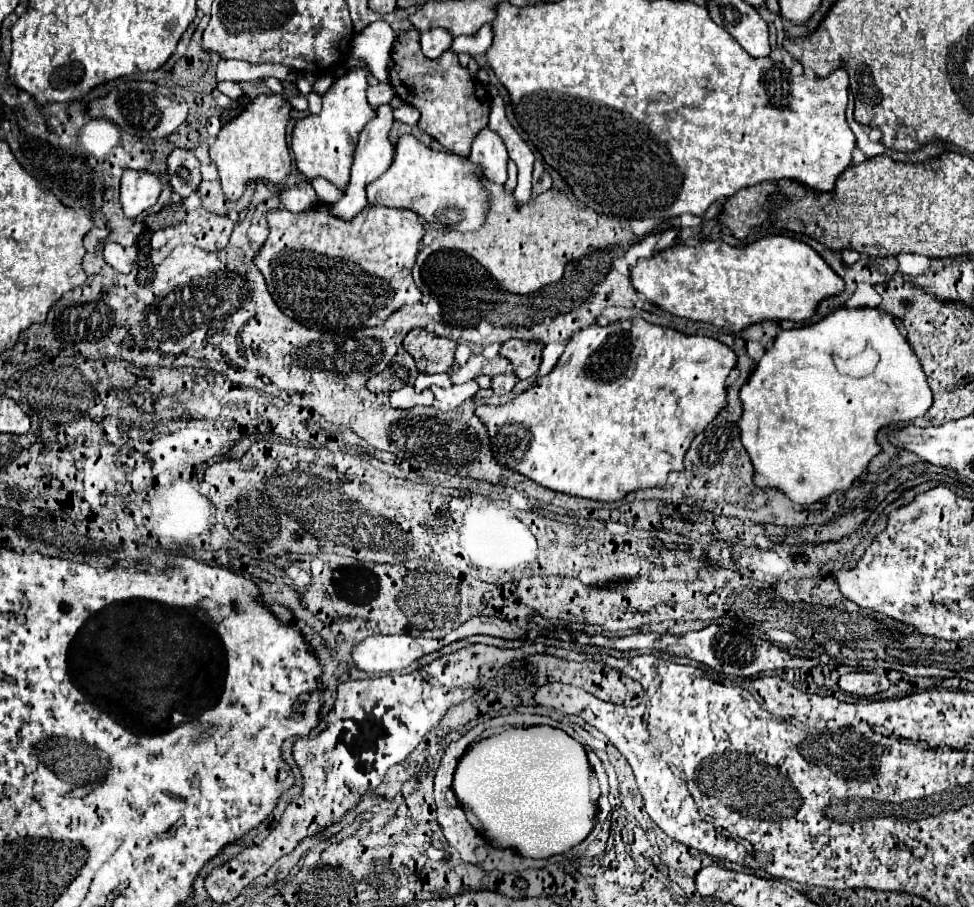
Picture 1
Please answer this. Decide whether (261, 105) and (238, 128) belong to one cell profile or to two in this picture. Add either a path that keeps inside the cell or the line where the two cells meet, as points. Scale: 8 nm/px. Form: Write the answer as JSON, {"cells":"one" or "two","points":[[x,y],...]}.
{"cells":"one","points":[[254,122]]}

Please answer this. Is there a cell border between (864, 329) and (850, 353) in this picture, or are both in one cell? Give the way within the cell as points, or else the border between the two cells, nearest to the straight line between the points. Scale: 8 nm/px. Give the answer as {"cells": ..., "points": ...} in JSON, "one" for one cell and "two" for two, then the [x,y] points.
{"cells":"one","points":[[859,341]]}

